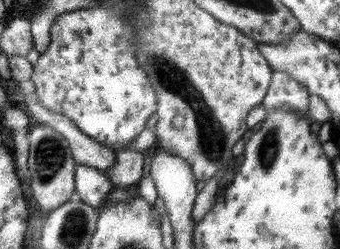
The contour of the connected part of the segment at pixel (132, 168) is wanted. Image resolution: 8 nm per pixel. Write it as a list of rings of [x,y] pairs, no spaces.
[[[120,148],[114,154],[115,164],[105,173],[113,185],[127,188],[140,182],[145,161],[143,152]]]

